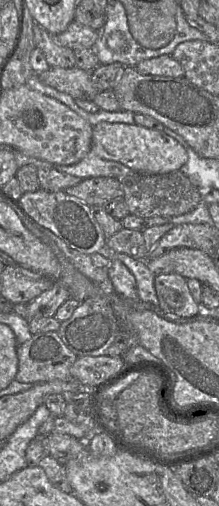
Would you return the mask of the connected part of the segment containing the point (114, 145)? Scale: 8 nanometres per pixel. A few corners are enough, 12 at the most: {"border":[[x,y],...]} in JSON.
{"border":[[93,126],[91,150],[134,172],[166,174],[188,161],[166,133]]}

